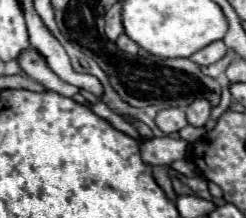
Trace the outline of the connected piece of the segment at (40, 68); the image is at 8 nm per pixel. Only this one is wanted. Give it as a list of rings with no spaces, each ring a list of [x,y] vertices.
[[[32,46],[24,48],[24,50],[18,54],[18,66],[24,70],[24,74],[26,74],[30,80],[42,84],[42,86],[48,88],[48,90],[54,90],[54,92],[64,94],[64,96],[74,96],[74,94],[78,92],[76,86],[66,84],[64,80],[60,80],[60,78],[50,70],[46,58],[44,58],[36,48],[32,48]]]

